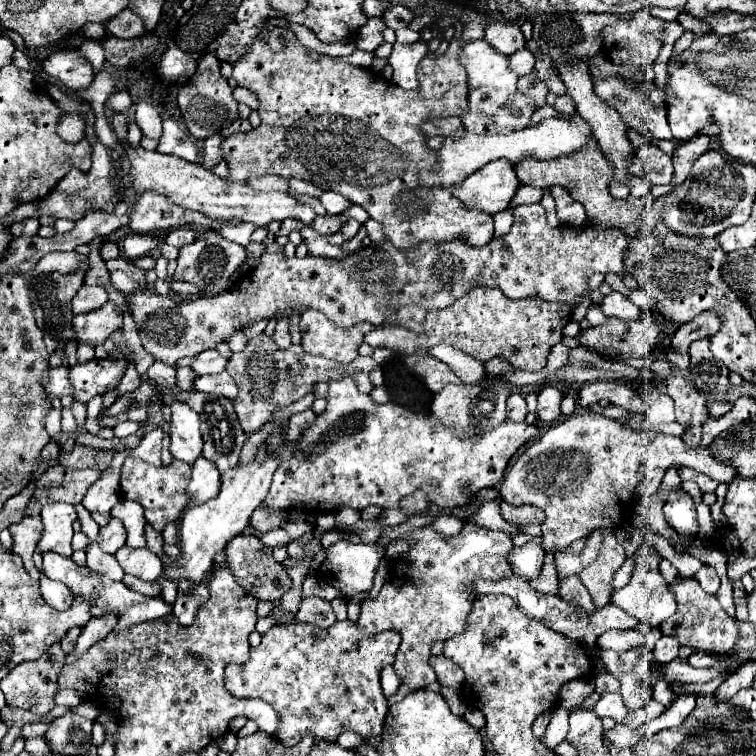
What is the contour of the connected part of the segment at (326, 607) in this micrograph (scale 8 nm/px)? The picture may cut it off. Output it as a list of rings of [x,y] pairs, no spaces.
[[[308,597],[308,599],[302,599],[296,621],[316,625],[318,629],[328,629],[328,627],[332,627],[332,623],[336,623],[336,615],[334,615],[330,603],[322,601],[320,597]]]

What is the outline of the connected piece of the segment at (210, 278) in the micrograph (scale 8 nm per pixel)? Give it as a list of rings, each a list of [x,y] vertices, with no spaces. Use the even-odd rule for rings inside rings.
[[[208,231],[202,237],[198,237],[192,245],[186,245],[180,249],[180,255],[176,259],[176,263],[178,263],[176,279],[194,283],[200,289],[200,295],[222,293],[230,287],[230,277],[244,263],[244,259],[246,259],[246,249],[242,245],[226,241],[216,231]]]

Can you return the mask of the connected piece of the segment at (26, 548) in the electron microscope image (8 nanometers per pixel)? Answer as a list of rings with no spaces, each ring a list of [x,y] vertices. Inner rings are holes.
[[[24,517],[20,523],[10,527],[10,533],[12,533],[12,539],[14,539],[12,551],[22,557],[24,567],[26,567],[26,571],[30,573],[30,577],[34,581],[38,581],[40,571],[36,571],[32,555],[36,551],[36,545],[38,545],[40,537],[42,537],[42,531],[44,531],[42,527],[44,525],[42,525],[40,517]]]

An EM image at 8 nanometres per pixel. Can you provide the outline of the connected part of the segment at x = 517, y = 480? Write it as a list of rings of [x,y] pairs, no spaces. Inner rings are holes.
[[[584,413],[552,425],[532,443],[504,475],[500,497],[510,505],[534,505],[546,513],[546,521],[542,523],[542,545],[546,551],[564,551],[572,541],[596,529],[604,533],[598,559],[580,573],[584,587],[592,595],[592,603],[604,607],[612,597],[612,579],[626,559],[622,545],[614,537],[614,529],[626,523],[632,505],[620,503],[630,503],[648,469],[666,469],[670,465],[692,467],[718,483],[730,483],[736,477],[736,469],[716,461],[708,449],[694,449],[678,437],[636,431],[600,413]]]

